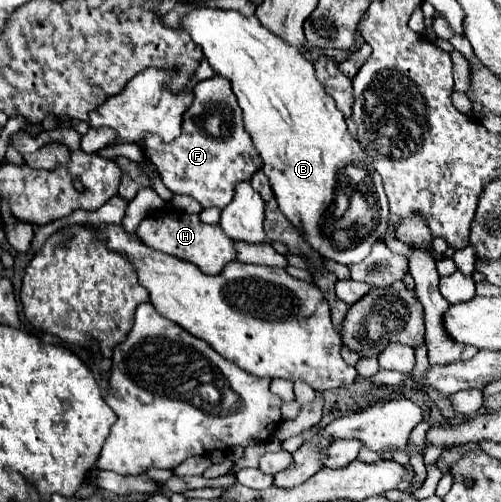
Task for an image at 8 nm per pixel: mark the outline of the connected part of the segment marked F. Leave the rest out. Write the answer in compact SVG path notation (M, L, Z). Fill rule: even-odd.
M216 75L194 87L194 103L184 115L181 135L178 138L164 145L164 141L160 141L158 135L148 133L142 139L140 147L144 149L146 159L156 167L164 185L172 193L190 195L198 203L202 203L202 207L224 209L230 203L230 199L234 197L234 187L242 181L250 181L250 177L262 167L262 159L258 157L258 151L254 149L252 137L246 131L240 115L242 115L242 111L230 89L230 83L224 77ZM222 107L226 109L228 127L230 127L230 119L232 119L232 135L214 139L212 135L206 133L204 119L208 115L208 109L210 109L210 113L214 113Z

